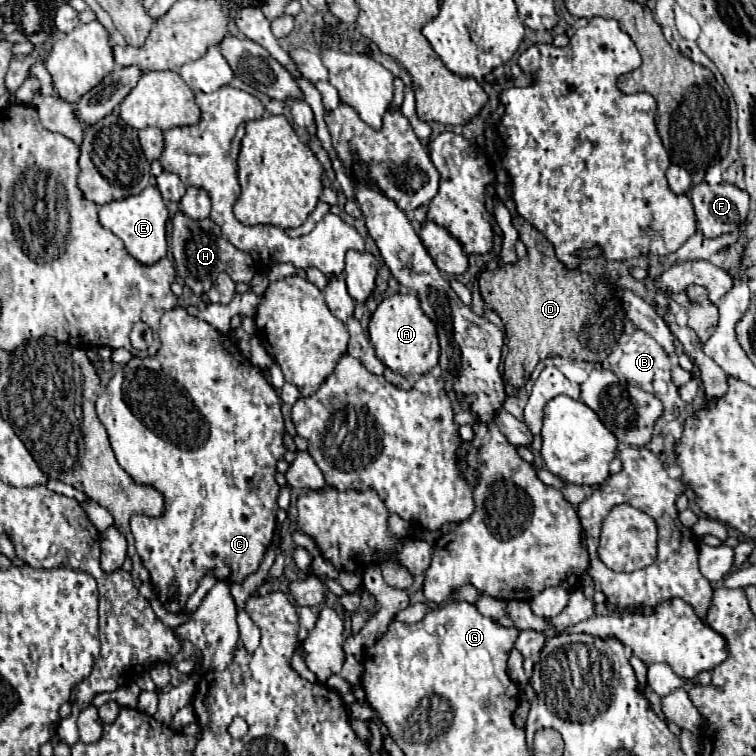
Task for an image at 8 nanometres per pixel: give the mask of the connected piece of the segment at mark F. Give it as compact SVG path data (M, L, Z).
M702 182L690 190L690 198L696 212L696 228L706 238L732 232L746 220L748 194L734 184L710 186Z

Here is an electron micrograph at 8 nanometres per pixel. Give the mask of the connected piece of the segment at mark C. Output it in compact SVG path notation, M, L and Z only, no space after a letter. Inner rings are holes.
M180 306L168 310L162 314L160 320L160 340L162 340L162 348L158 350L156 356L152 358L132 358L122 370L118 370L114 374L114 378L108 382L104 394L96 400L96 412L100 422L106 426L108 436L110 436L110 444L112 450L116 454L118 464L138 482L138 484L152 484L158 492L162 492L164 496L164 506L166 512L158 518L154 518L154 528L132 528L132 536L134 536L134 546L142 558L144 568L150 572L150 580L152 586L158 594L158 598L162 602L170 602L172 596L176 600L182 600L182 604L188 600L188 596L198 588L198 582L202 576L214 572L218 580L224 582L242 582L246 576L250 576L252 572L258 570L266 548L272 542L274 536L274 528L276 528L276 512L278 504L276 504L276 496L278 496L278 484L274 480L276 474L276 462L284 456L286 446L282 442L282 432L284 432L284 420L280 414L280 406L282 400L276 394L276 390L272 388L272 384L266 380L266 376L262 374L260 368L254 368L238 350L238 346L234 346L234 342L226 336L220 334L216 328L212 328L208 322L200 320L200 318L192 318L188 316L188 312ZM176 584L176 592L170 596L168 588Z

